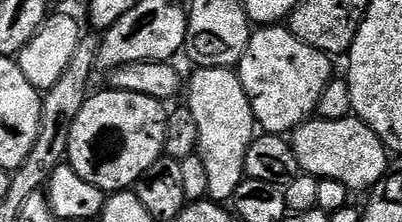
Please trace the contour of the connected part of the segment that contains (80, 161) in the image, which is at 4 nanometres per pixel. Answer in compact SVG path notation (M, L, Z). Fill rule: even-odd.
M109 87L103 88L103 93L91 92L86 98L84 107L80 107L80 115L70 128L68 147L65 160L88 183L100 187L103 193L109 195L129 190L152 167L152 163L164 156L164 135L166 134L167 106L163 102L152 99L148 95L136 95L132 91L120 91Z

